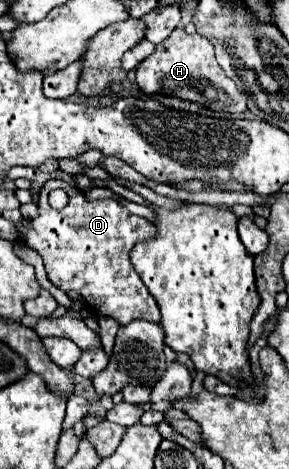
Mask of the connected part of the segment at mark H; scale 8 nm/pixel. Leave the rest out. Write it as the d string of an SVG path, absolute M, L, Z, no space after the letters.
M175 28L169 38L155 46L155 52L137 66L137 82L145 94L173 94L191 102L199 102L215 112L241 114L247 108L247 98L237 90L235 82L225 76L215 60L213 44L201 34L187 34Z

